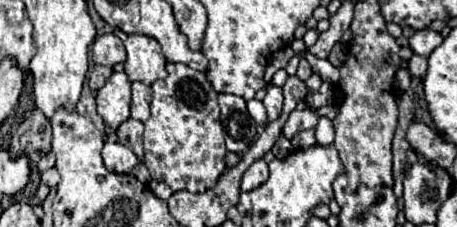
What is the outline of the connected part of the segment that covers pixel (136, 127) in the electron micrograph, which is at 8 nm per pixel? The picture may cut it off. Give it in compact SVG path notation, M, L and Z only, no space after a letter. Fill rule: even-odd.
M127 119L117 129L119 143L127 145L139 159L143 159L143 123L137 119Z

